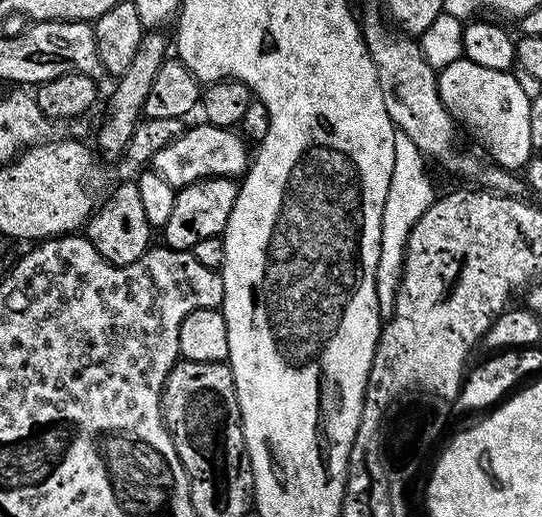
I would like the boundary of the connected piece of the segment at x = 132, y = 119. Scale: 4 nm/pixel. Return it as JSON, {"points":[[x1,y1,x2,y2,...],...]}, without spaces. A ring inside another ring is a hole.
{"points":[[146,32,143,43,139,47,139,55,135,55,135,63,127,67,127,71,116,82,117,90,109,101,109,118,101,125,97,133,96,148,101,148,100,156,121,157,126,156,126,149,136,133,137,126,143,120,147,95,151,95,151,83,155,81,155,75,159,73,159,67,163,65,171,53,171,41,164,37,164,32]]}

